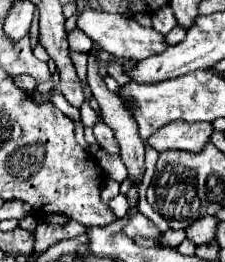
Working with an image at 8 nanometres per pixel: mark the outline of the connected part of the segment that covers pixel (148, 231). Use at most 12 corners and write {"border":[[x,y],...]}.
{"border":[[139,211],[129,215],[127,237],[157,239],[161,231]]}

